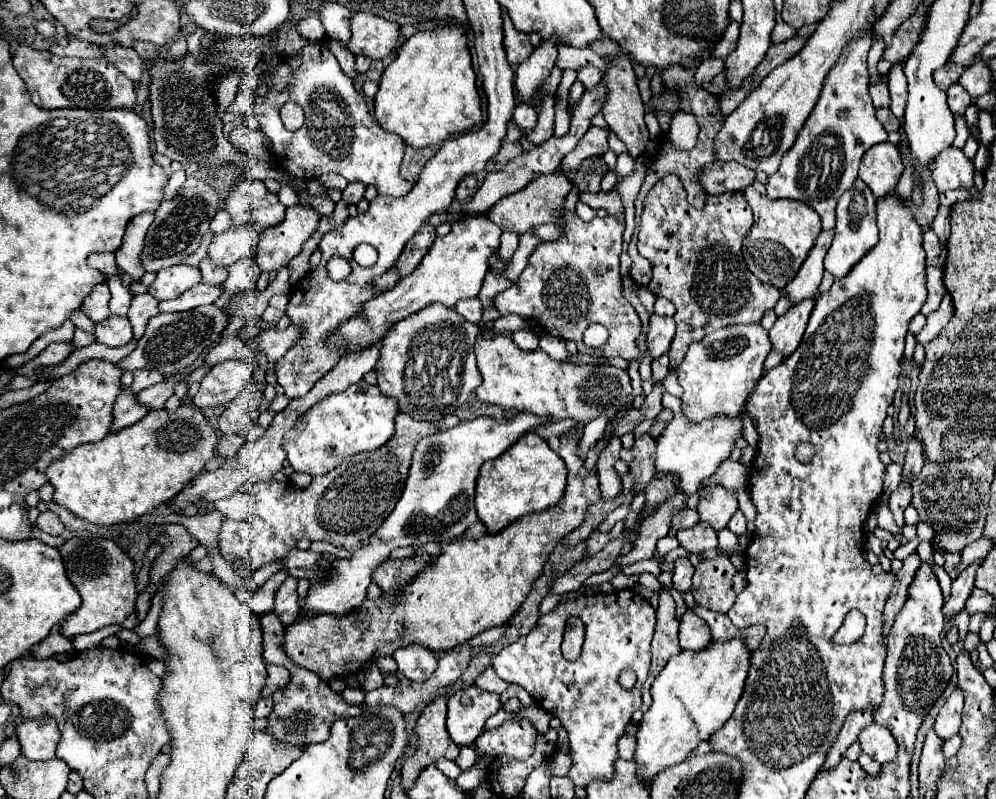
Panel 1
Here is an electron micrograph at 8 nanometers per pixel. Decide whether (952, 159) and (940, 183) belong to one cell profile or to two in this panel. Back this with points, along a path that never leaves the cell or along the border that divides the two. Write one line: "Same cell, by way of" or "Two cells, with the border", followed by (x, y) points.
Same cell, by way of (944, 170)

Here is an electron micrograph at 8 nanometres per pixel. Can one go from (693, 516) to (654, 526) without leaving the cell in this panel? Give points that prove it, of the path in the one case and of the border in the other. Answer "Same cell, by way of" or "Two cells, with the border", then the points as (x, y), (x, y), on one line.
Two cells, with the border (671, 528), (673, 517), (677, 513), (679, 513), (679, 511), (682, 511), (684, 509)

